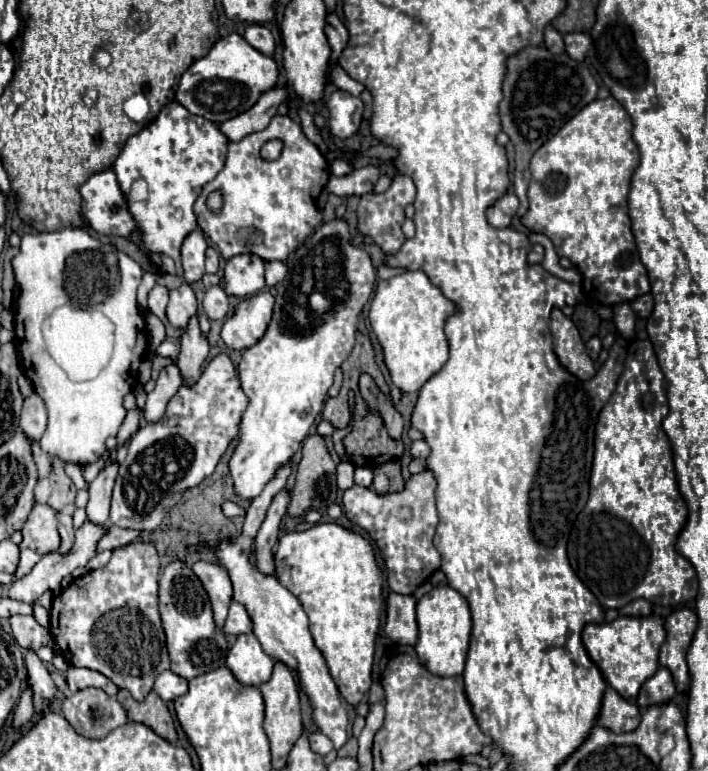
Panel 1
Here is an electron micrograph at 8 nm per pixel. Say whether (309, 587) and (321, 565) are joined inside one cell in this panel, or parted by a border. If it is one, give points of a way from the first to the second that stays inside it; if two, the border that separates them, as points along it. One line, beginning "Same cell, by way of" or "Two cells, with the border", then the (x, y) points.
Same cell, by way of (317, 576)

